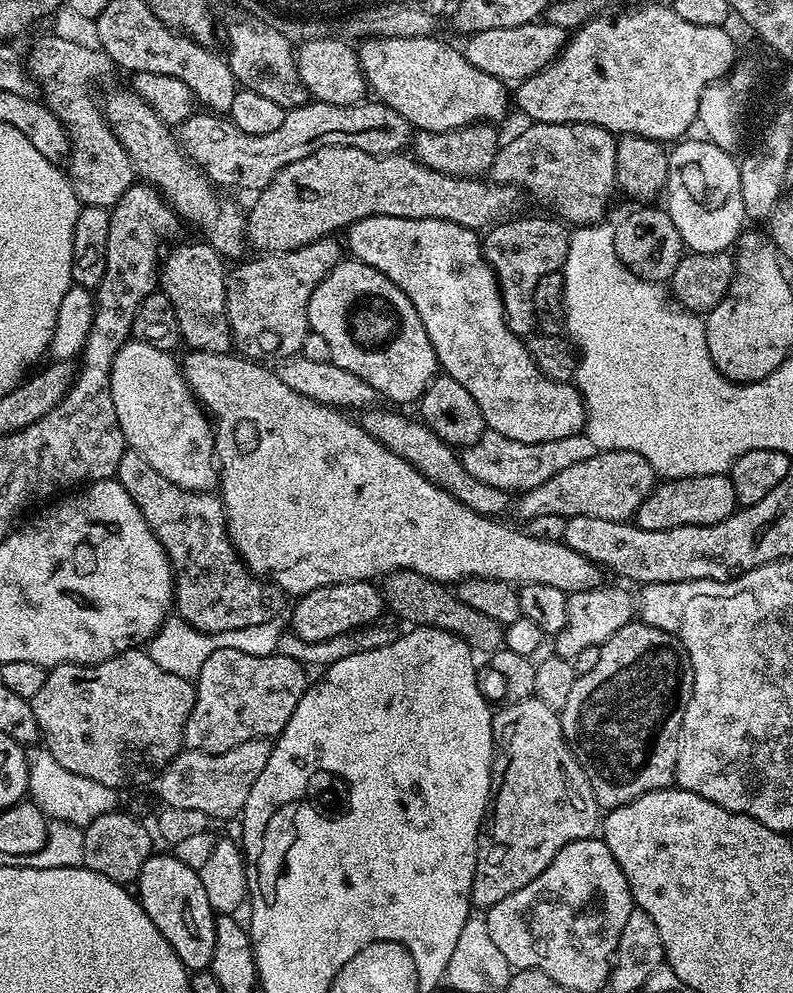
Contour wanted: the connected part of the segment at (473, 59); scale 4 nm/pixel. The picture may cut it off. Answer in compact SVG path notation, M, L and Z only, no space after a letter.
M537 22L473 32L462 44L462 51L470 66L478 66L478 70L505 82L519 82L538 74L551 60L556 59L569 39L569 33L562 26Z

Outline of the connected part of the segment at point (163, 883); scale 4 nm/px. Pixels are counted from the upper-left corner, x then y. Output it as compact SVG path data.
M153 854L142 866L138 877L138 899L144 912L154 922L156 929L164 935L177 958L189 970L204 970L212 963L216 916L206 891L200 881L200 873L190 866L182 866L174 854Z

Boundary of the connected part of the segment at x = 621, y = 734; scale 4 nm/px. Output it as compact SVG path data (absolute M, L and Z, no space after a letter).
M633 622L622 626L618 634L614 634L606 643L600 645L595 653L596 661L592 664L589 672L581 671L576 677L574 687L570 689L570 698L566 701L566 706L559 709L560 725L568 749L575 754L577 762L582 766L590 786L594 790L594 798L601 809L611 810L622 808L639 796L645 796L648 792L656 792L659 788L673 787L676 779L676 759L678 758L678 734L682 726L682 714L686 697L692 691L692 663L678 638L671 636L666 630L658 630L654 626L643 622Z

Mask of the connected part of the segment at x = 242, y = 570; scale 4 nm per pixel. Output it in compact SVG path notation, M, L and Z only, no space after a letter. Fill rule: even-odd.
M134 451L124 455L115 479L132 495L172 561L174 608L187 624L202 632L229 632L258 626L281 615L285 593L273 583L264 588L265 581L248 571L228 535L228 517L219 495L211 491L191 492L171 484Z

